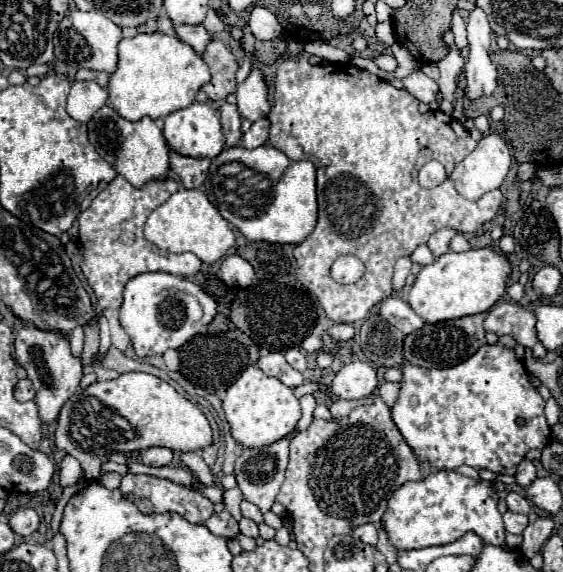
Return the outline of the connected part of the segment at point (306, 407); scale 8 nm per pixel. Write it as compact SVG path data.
M304 395L304 397L300 397L300 406L302 410L302 416L300 421L298 421L298 429L296 431L300 431L300 429L306 429L308 425L310 425L310 421L312 421L312 413L314 413L314 407L316 407L316 399L312 397L312 395Z

